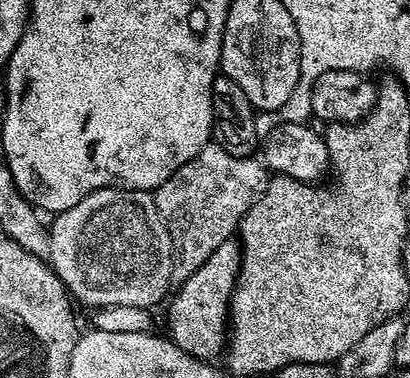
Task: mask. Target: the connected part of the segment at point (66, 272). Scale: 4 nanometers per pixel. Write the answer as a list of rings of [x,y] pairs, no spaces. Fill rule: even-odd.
[[[117,188],[97,190],[84,196],[80,204],[68,208],[63,214],[53,215],[52,221],[48,226],[50,231],[48,261],[58,273],[58,279],[65,284],[66,289],[77,301],[79,298],[84,305],[90,306],[89,308],[116,305],[154,308],[162,297],[163,299],[167,297],[172,286],[170,234],[162,222],[162,217],[158,215],[151,191]]]

